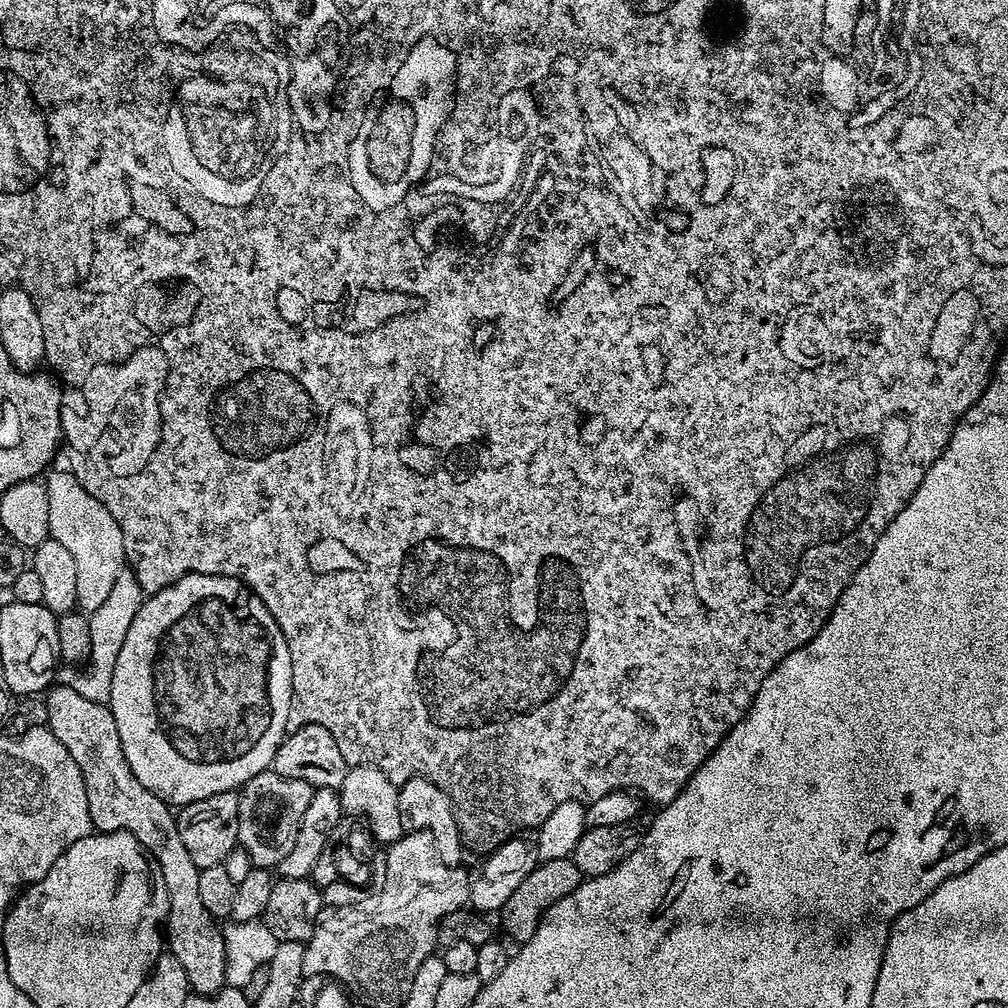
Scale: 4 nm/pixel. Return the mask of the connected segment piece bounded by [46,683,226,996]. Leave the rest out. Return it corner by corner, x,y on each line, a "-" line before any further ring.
57,683
46,692
48,701
48,723
46,727
70,750
70,758
78,762
78,770
82,770
82,782
86,782
86,802
90,802
90,818
96,832
129,832
140,845
150,853
162,881
162,892
166,897
166,948
178,962
182,962
182,970
186,970
189,989
201,996
213,996
220,988
225,987
226,974
224,933
221,925
202,906
202,898
198,898
198,878
200,869
194,866
186,845
178,834
176,817
173,809
165,800
154,795
130,770
130,762
126,762
126,754
122,750
122,738
118,734
118,722
114,722
114,714
108,704
99,704
90,698
82,698
78,690
69,684

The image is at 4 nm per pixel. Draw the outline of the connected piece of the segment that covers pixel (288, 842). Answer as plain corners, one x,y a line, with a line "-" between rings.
271,770
259,772
253,780
239,789
240,805
238,806
238,844
248,852
253,865
258,868
275,869
294,850
294,838
298,838
298,826
302,826
302,814
306,814
306,806
310,806
313,787
298,778
279,776

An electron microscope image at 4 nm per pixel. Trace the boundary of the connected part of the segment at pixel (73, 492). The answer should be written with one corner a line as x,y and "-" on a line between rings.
75,471
54,473
46,480
46,487
50,498
48,535
51,539
62,542
70,558
74,558
74,574
78,574
78,608
85,614
91,614
98,610
98,606
102,606
110,589
114,587
118,574
125,571
122,530
114,514
110,514
110,510
106,510
106,506
102,506
102,502
87,492
82,482
78,482

